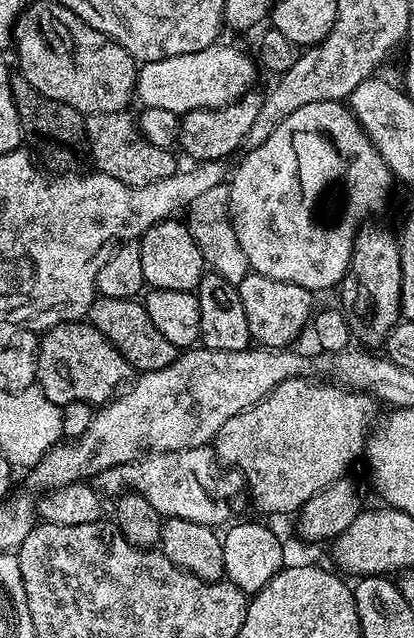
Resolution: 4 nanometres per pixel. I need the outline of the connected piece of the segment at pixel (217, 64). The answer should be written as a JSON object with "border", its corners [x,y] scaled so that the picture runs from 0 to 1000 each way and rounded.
{"border":[[[527,66],[471,85],[432,85],[423,91],[343,99],[331,110],[329,155],[343,157],[338,161],[353,169],[413,172],[430,179],[493,169],[536,169],[618,133],[611,130],[621,125],[626,100],[604,83],[601,88],[553,69]]]}

